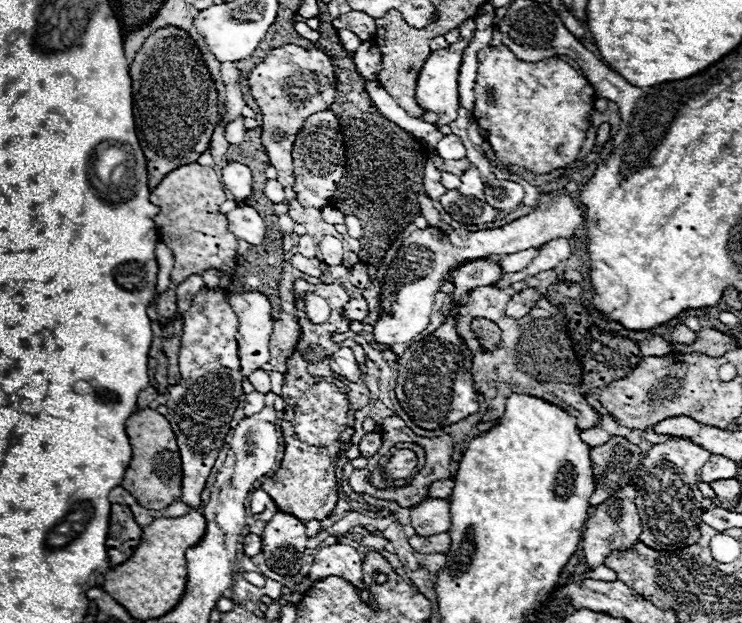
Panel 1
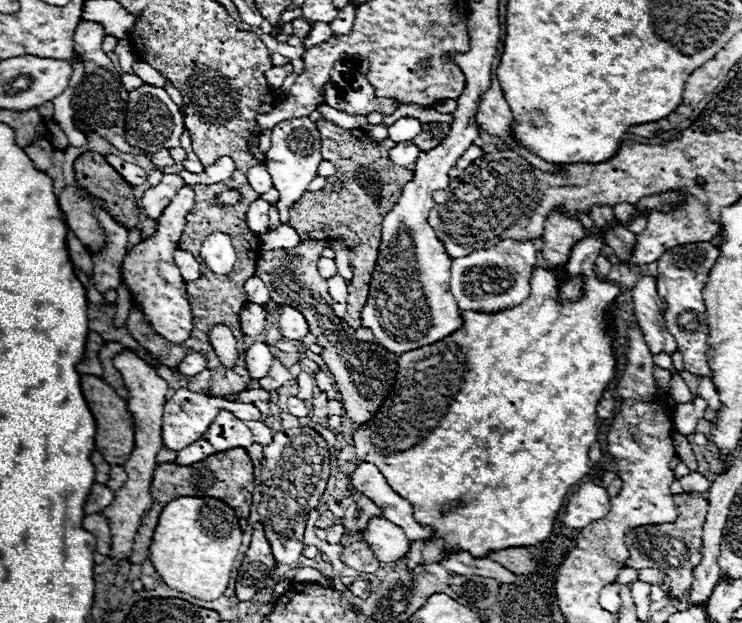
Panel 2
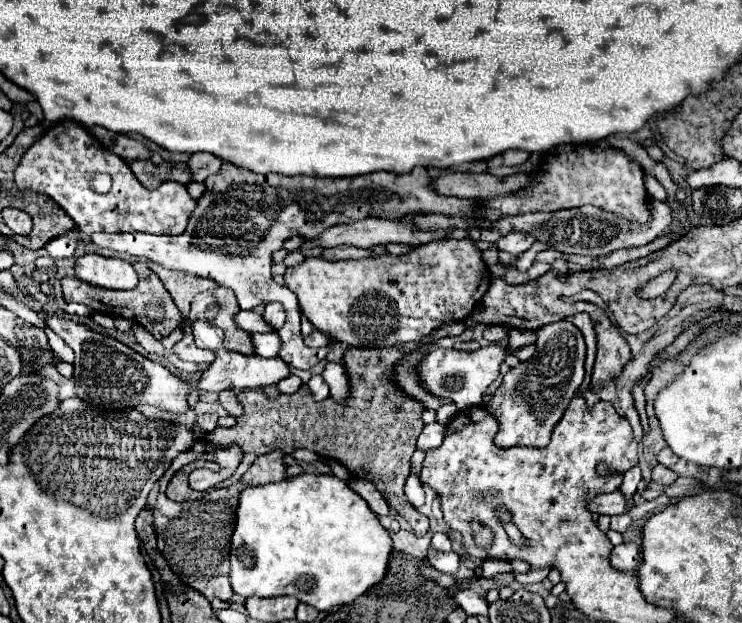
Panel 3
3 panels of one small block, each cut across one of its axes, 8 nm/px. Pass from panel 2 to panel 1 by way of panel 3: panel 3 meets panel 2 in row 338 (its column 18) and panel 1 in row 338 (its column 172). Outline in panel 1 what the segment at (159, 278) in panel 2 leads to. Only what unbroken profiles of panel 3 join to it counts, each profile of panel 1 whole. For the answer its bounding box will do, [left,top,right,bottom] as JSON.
[166,288,242,508]

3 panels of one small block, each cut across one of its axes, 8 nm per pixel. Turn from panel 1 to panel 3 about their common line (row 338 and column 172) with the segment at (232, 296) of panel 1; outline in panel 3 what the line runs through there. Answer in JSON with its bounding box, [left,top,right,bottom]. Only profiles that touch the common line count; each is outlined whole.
[90,162,478,370]

